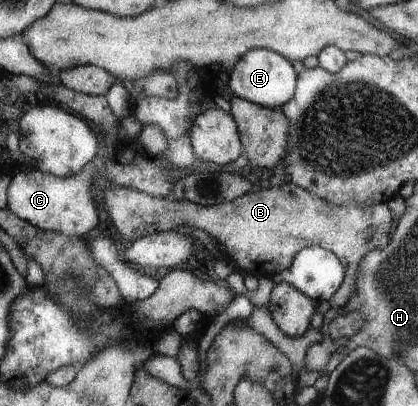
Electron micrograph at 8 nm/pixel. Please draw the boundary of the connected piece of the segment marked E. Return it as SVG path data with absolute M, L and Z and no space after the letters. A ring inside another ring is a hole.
M251 49L239 59L238 65L229 74L228 86L233 96L238 96L258 106L280 109L296 92L296 70L290 68L292 62L283 55L269 49Z

